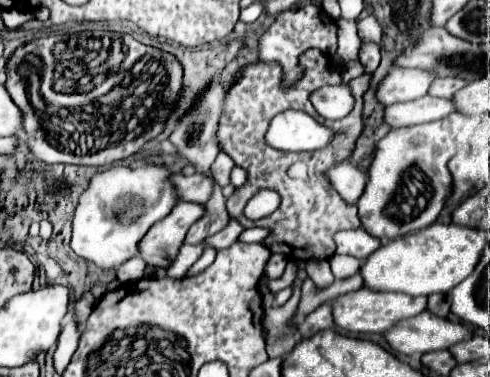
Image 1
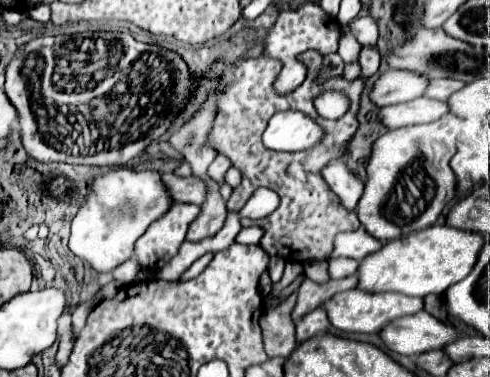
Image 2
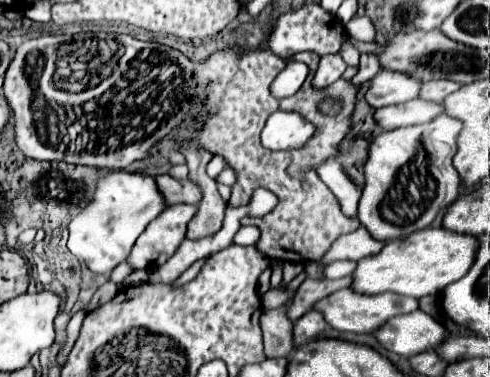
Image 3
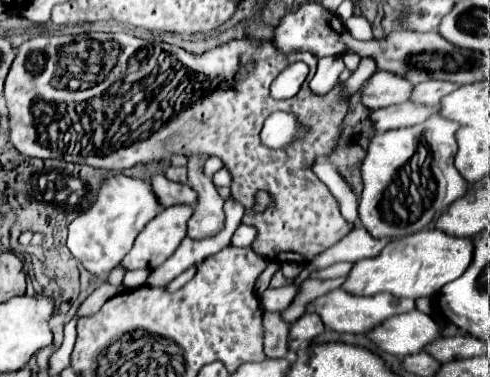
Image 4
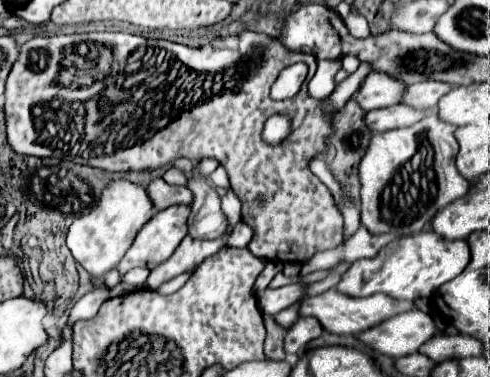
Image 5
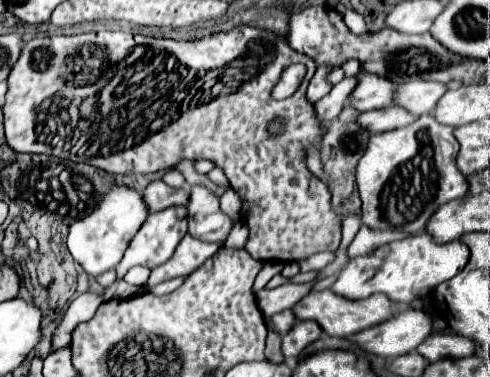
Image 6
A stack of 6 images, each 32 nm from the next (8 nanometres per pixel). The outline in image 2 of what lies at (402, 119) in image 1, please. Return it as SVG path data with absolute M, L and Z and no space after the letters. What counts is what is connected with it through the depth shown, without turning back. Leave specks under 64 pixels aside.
M422 96L422 98L416 98L416 100L404 102L404 104L380 108L378 118L388 130L394 130L394 128L402 128L402 126L432 122L432 120L438 120L440 116L444 116L444 114L448 114L446 102L428 100L428 98Z

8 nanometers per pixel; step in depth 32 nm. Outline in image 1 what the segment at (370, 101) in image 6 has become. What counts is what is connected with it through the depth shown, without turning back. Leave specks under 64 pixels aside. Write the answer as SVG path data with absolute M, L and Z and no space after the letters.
M392 68L376 88L376 100L384 106L408 102L424 96L436 76L416 72L416 68Z

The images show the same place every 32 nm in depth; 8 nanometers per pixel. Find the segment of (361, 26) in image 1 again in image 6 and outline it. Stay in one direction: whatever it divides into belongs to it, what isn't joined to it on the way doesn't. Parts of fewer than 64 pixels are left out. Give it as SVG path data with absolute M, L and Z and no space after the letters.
M352 8L346 10L346 14L344 14L344 22L346 22L346 26L348 26L354 34L364 34L364 32L368 32L368 30L366 30L366 22L364 22L364 18L362 18L358 12L354 12Z

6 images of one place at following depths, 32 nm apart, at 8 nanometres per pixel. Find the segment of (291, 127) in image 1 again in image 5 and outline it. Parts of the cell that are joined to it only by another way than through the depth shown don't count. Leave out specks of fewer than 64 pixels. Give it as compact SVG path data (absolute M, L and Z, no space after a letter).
M278 114L278 116L272 116L266 126L264 126L264 138L270 142L270 144L278 144L280 140L284 140L284 136L290 134L290 120L288 116L284 114Z

